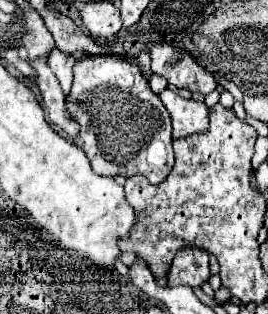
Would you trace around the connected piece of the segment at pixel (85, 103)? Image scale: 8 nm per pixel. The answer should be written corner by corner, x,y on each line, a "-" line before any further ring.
87,56
73,66
73,86
67,96
67,110
79,122
81,132
77,144
81,146
87,158
91,160
91,168
101,176
133,176
141,174
151,184
161,184
173,168
173,148
171,148
171,120
167,108
161,104
159,96
149,88
147,78
141,74
135,62
117,56

